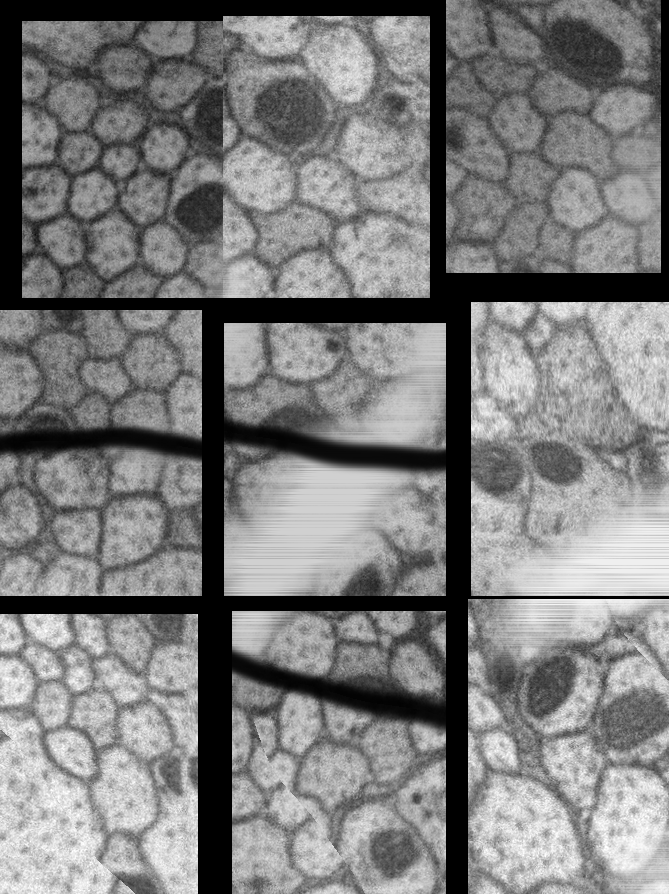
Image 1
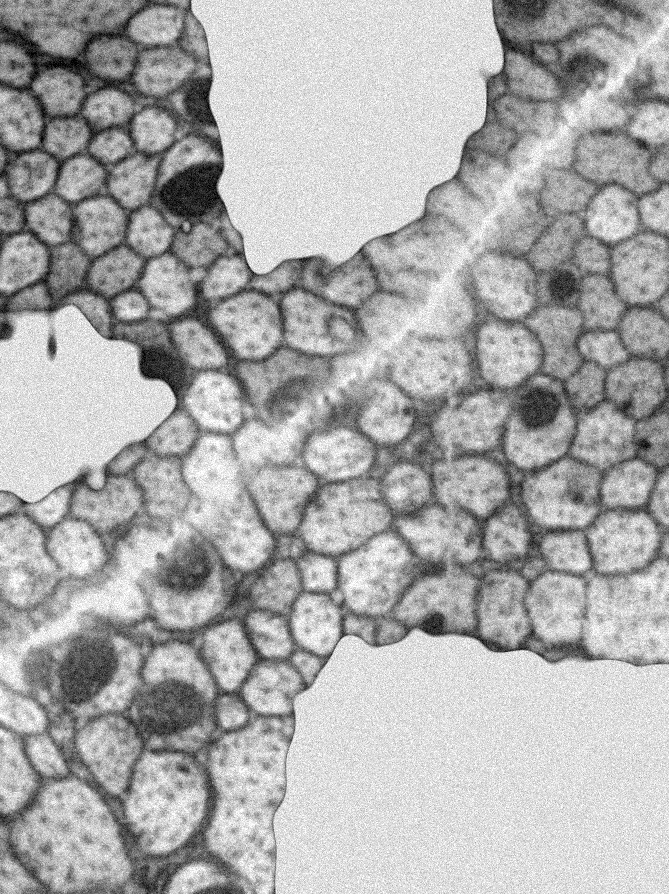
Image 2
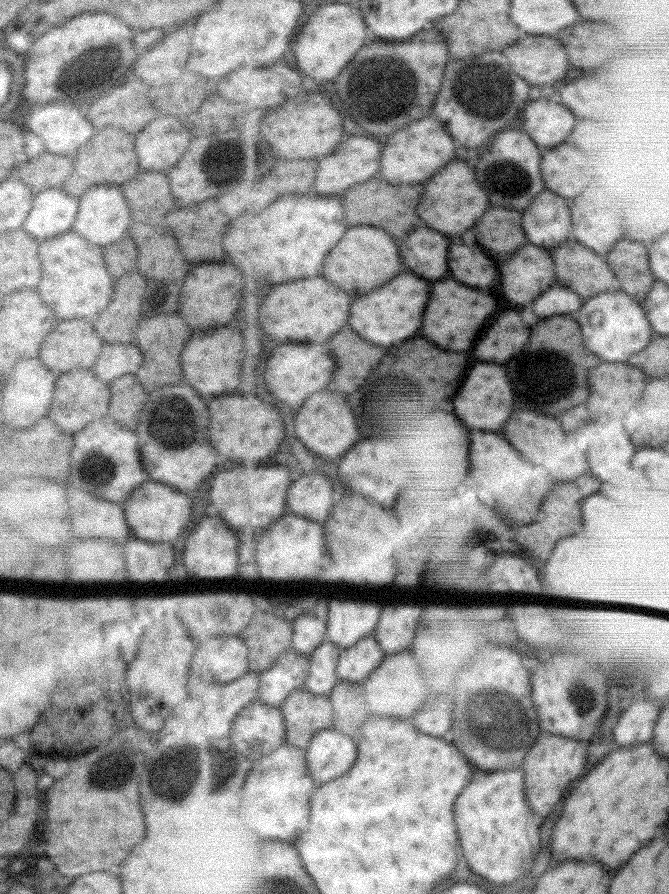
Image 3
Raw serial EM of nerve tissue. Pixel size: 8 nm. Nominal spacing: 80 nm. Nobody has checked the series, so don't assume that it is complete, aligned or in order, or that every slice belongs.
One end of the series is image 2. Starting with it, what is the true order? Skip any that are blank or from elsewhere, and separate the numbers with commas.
2, 1, 3

